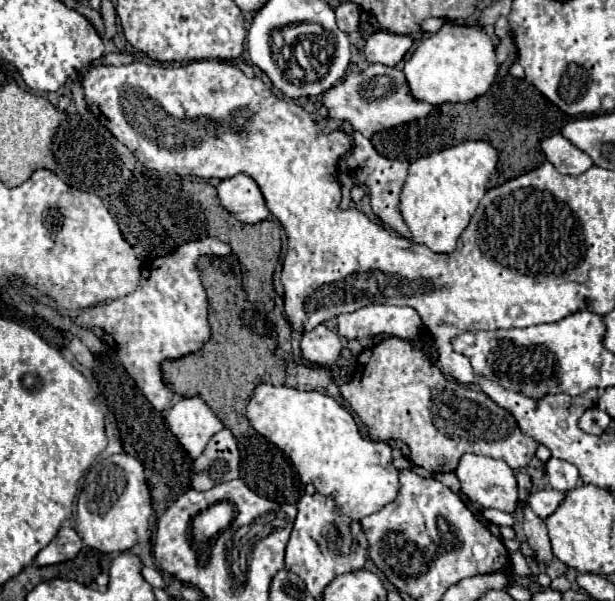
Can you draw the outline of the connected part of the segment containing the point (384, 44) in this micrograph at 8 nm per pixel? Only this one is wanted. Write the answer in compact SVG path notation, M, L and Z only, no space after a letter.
M375 32L369 36L365 44L365 58L371 64L383 64L383 66L397 66L403 56L411 50L413 40L411 36L391 34L391 32Z

